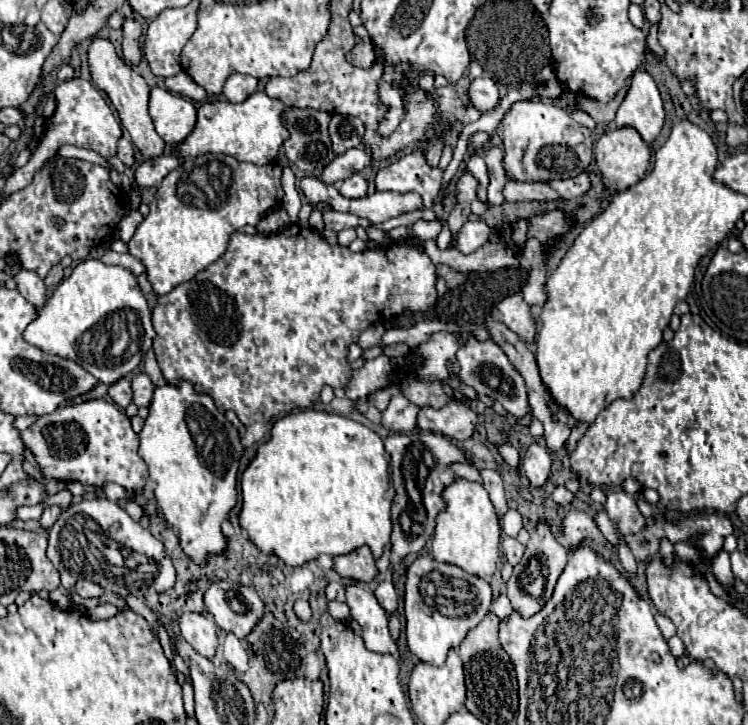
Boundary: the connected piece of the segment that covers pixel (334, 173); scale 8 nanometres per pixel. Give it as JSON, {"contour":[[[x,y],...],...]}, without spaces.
{"contour":[[[358,146],[358,148],[350,148],[344,154],[336,156],[334,162],[330,162],[324,172],[322,172],[322,182],[326,184],[334,184],[340,180],[346,180],[348,176],[360,172],[364,166],[368,166],[372,162],[372,154],[370,148],[366,146]]]}

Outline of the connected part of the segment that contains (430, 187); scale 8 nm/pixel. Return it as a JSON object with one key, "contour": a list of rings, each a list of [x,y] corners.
{"contour":[[[420,146],[418,150],[398,158],[396,162],[384,166],[378,170],[374,184],[380,192],[414,192],[422,196],[424,208],[430,208],[436,212],[438,218],[444,214],[442,202],[436,198],[444,192],[444,170],[438,166],[430,166],[426,160],[426,146]]]}

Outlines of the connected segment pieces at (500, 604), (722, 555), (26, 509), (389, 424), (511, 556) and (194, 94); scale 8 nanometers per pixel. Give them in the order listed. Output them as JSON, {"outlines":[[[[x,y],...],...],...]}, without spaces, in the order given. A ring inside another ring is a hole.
{"outlines":[[[[500,594],[498,598],[492,600],[492,612],[502,620],[506,618],[510,612],[512,612],[512,606],[510,606],[510,600],[506,598],[506,594]]],[[[720,550],[712,560],[712,572],[720,578],[722,584],[732,584],[732,570],[730,570],[730,558],[724,550]]],[[[38,504],[38,506],[20,506],[16,510],[16,518],[18,520],[38,520],[42,516],[42,510],[44,510],[42,504]]],[[[398,394],[390,400],[386,410],[382,412],[380,424],[392,432],[412,432],[416,430],[416,416],[418,416],[418,406],[412,404],[406,396]]],[[[502,536],[502,548],[504,548],[504,554],[506,554],[506,560],[514,566],[522,554],[524,554],[524,546],[516,540],[516,538],[510,538],[510,536]]],[[[184,70],[178,72],[174,78],[166,78],[166,88],[170,92],[182,94],[182,96],[186,96],[190,100],[198,100],[198,102],[206,100],[206,92],[202,90],[202,86],[198,86]]]]}

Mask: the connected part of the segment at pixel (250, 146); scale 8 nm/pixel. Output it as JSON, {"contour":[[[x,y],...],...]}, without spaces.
{"contour":[[[254,92],[240,104],[210,98],[198,108],[198,120],[194,130],[176,148],[172,148],[172,152],[178,156],[180,162],[202,154],[228,154],[258,166],[272,164],[278,156],[282,142],[290,136],[280,120],[284,108],[286,106],[280,100],[274,100],[264,92]]]}

